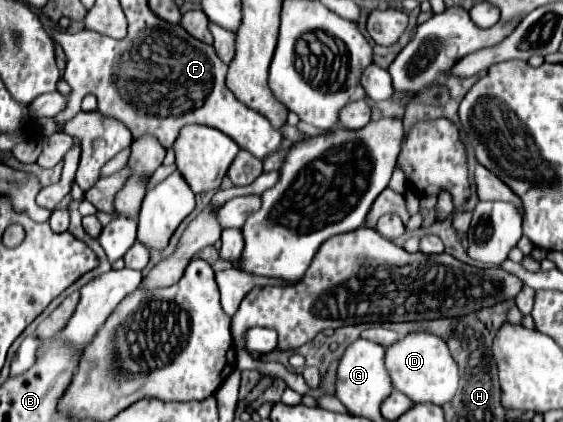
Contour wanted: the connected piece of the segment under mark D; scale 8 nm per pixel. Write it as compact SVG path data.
M412 332L394 342L386 348L384 354L384 366L390 374L394 390L406 394L412 402L430 402L436 406L442 406L444 402L452 400L452 394L456 394L458 386L458 366L448 354L448 346L442 338L436 338L428 332Z

